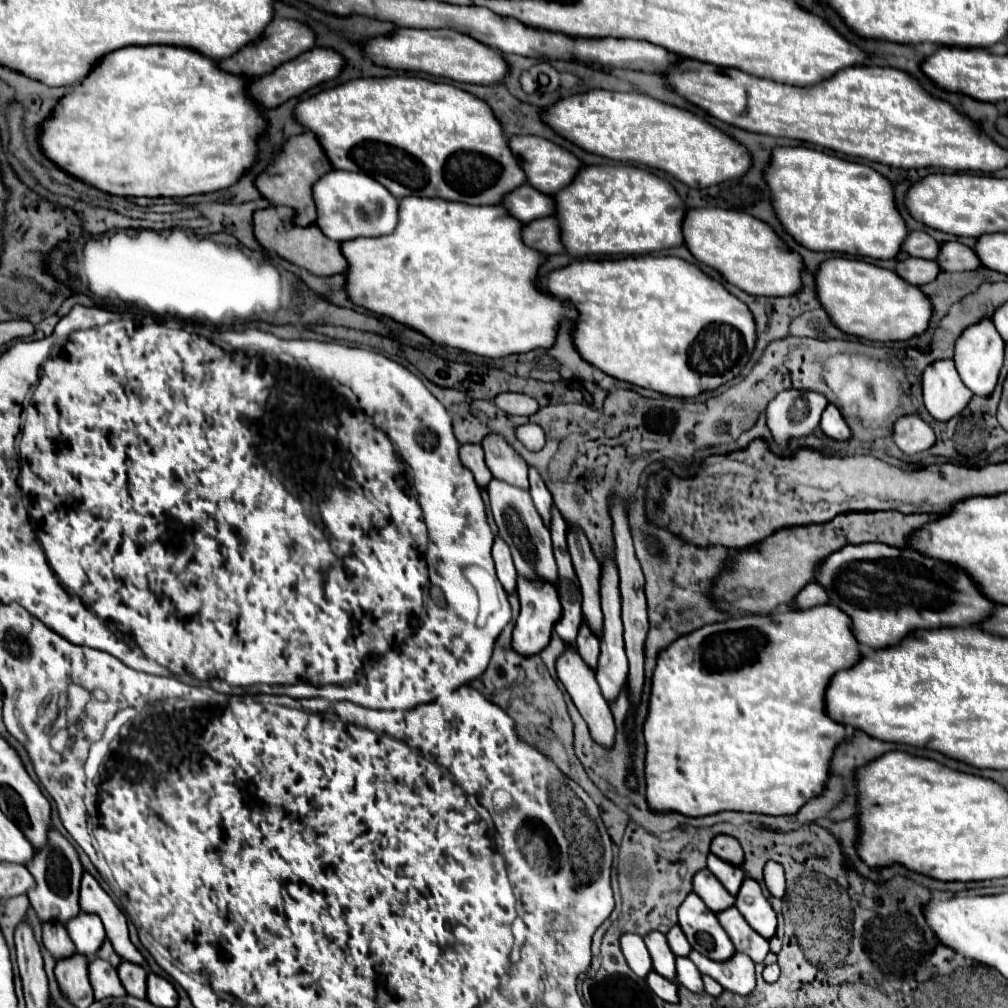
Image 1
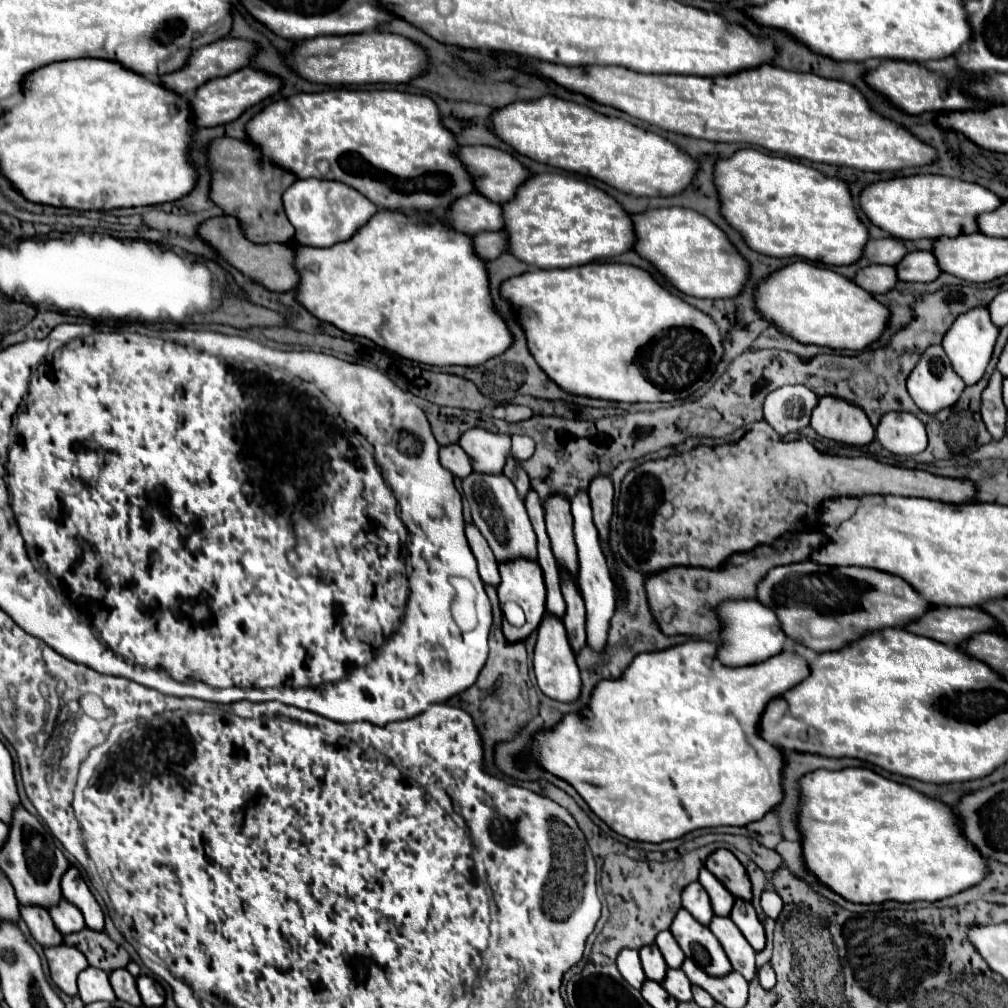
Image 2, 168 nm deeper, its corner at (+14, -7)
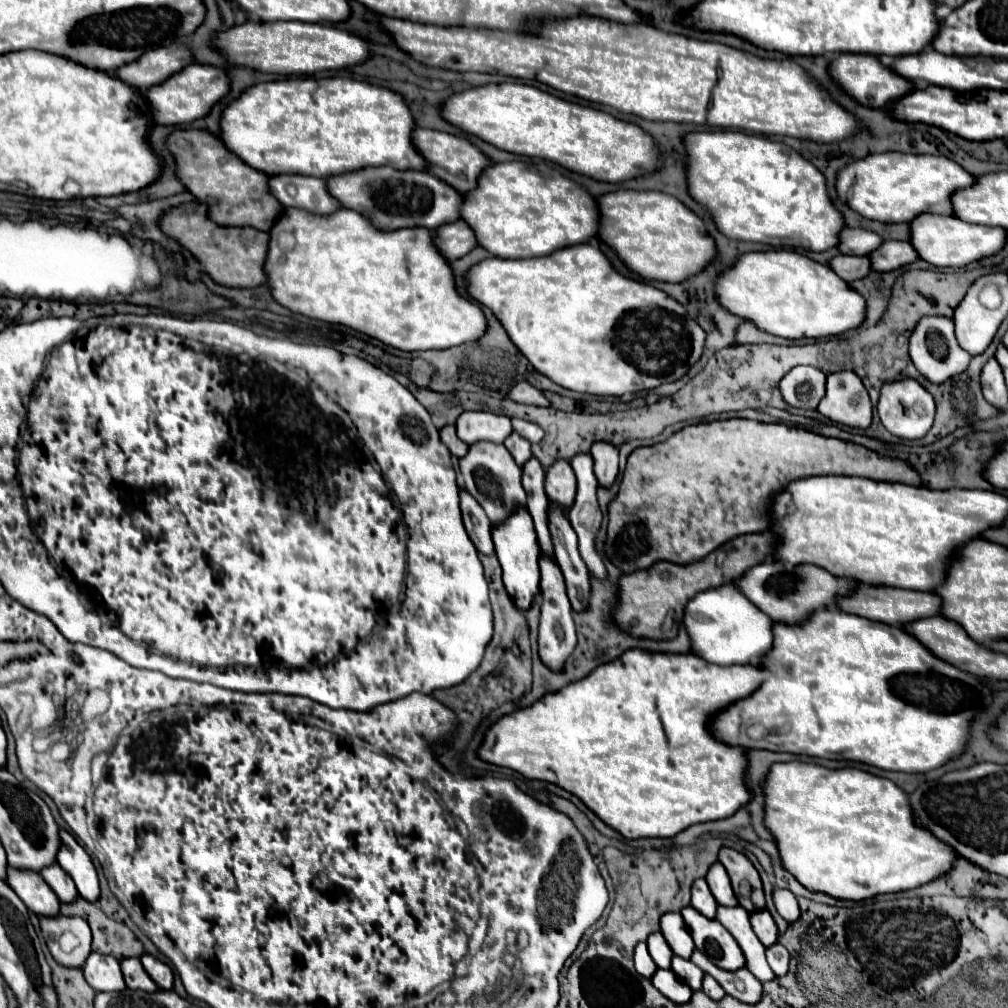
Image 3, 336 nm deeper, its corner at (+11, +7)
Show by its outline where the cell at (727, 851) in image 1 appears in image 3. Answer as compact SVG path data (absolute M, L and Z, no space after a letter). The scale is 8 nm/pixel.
M720 848L718 860L724 864L732 888L736 892L738 904L742 908L750 910L762 910L764 908L764 892L762 892L762 882L758 876L758 870L752 866L752 862L738 850L734 848Z

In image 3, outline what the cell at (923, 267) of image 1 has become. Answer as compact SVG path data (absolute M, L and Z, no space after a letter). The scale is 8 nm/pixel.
M840 254L840 256L830 260L830 266L846 282L866 278L868 272L872 272L872 262L868 256L844 256L844 254Z

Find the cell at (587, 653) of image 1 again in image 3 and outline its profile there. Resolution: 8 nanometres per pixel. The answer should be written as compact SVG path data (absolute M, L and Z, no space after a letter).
M550 506L548 524L552 530L552 542L554 542L554 554L556 562L564 574L568 598L572 602L574 612L582 612L588 608L590 598L590 574L580 558L576 532L572 530L566 514L560 514L556 506Z

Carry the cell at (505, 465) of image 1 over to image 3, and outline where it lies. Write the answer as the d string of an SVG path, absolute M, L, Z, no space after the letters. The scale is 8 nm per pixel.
M462 412L456 430L460 440L466 444L476 444L476 442L494 442L502 444L512 432L512 424L508 416L498 416L492 412Z

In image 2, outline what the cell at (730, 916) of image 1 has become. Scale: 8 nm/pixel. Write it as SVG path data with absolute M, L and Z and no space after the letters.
M715 916L709 924L709 930L717 936L721 946L725 948L725 952L733 964L733 970L751 982L757 974L755 950L749 948L749 942L745 940L745 936L741 936L741 930L733 924L733 920Z

